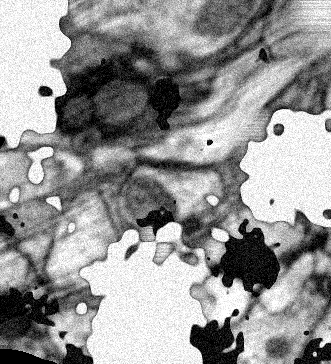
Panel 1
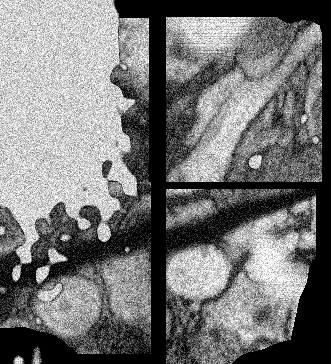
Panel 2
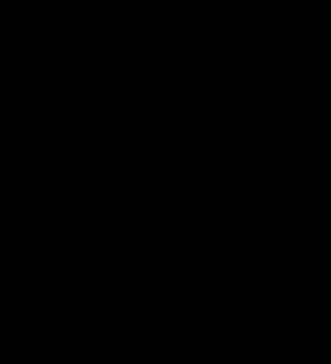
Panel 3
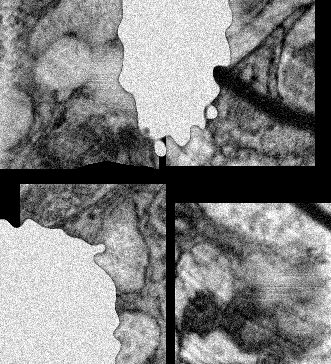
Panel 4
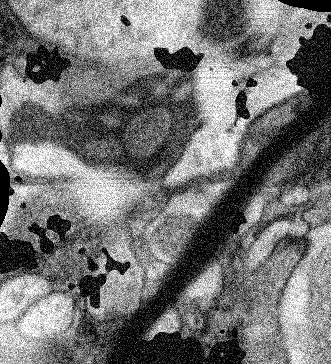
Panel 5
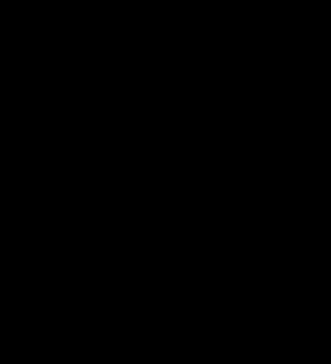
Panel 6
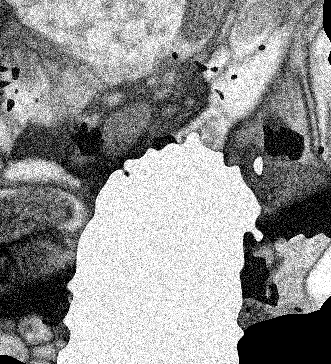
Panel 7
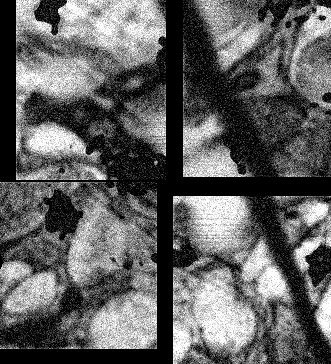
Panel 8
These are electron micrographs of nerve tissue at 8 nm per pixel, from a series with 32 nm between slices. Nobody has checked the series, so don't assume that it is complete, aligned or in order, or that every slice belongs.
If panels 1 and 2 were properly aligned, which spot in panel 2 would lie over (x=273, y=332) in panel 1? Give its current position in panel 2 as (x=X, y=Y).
(x=258, y=299)

